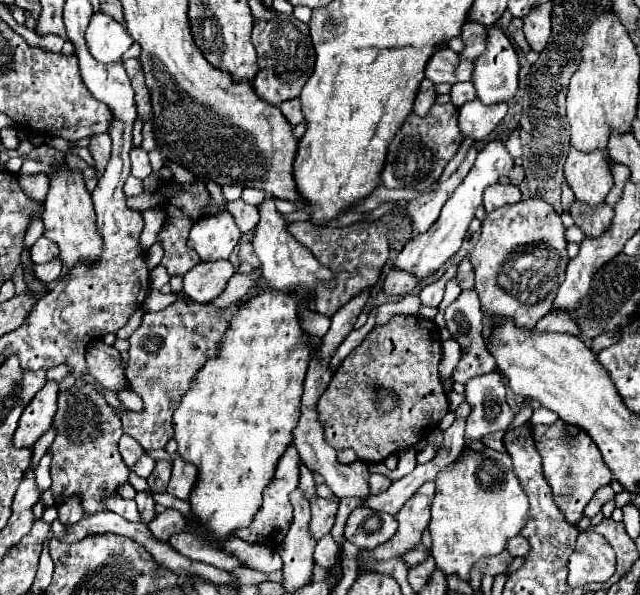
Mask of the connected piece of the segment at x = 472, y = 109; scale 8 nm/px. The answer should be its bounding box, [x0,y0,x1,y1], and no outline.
[458,98,508,144]

